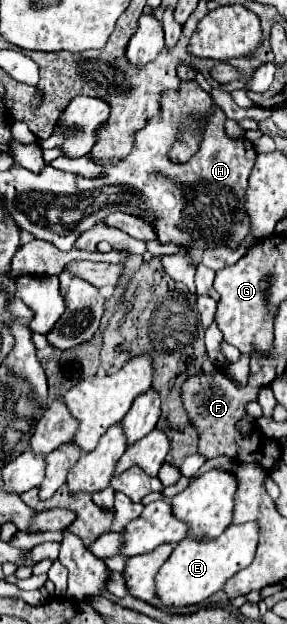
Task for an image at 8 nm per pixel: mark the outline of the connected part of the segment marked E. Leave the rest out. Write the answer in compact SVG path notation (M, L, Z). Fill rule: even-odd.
M246 522L246 524L230 524L222 536L208 542L196 542L190 538L184 538L178 542L178 546L172 550L166 564L162 564L162 570L158 570L156 580L156 596L164 608L186 608L204 602L212 594L216 594L228 578L232 578L238 570L250 566L254 560L258 544L258 524Z

